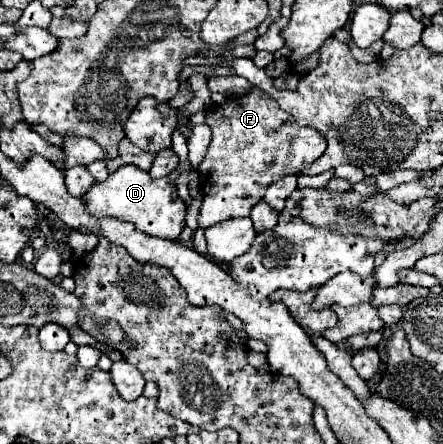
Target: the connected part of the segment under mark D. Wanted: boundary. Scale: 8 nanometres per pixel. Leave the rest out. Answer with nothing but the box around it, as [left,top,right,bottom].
[84,166,186,240]

